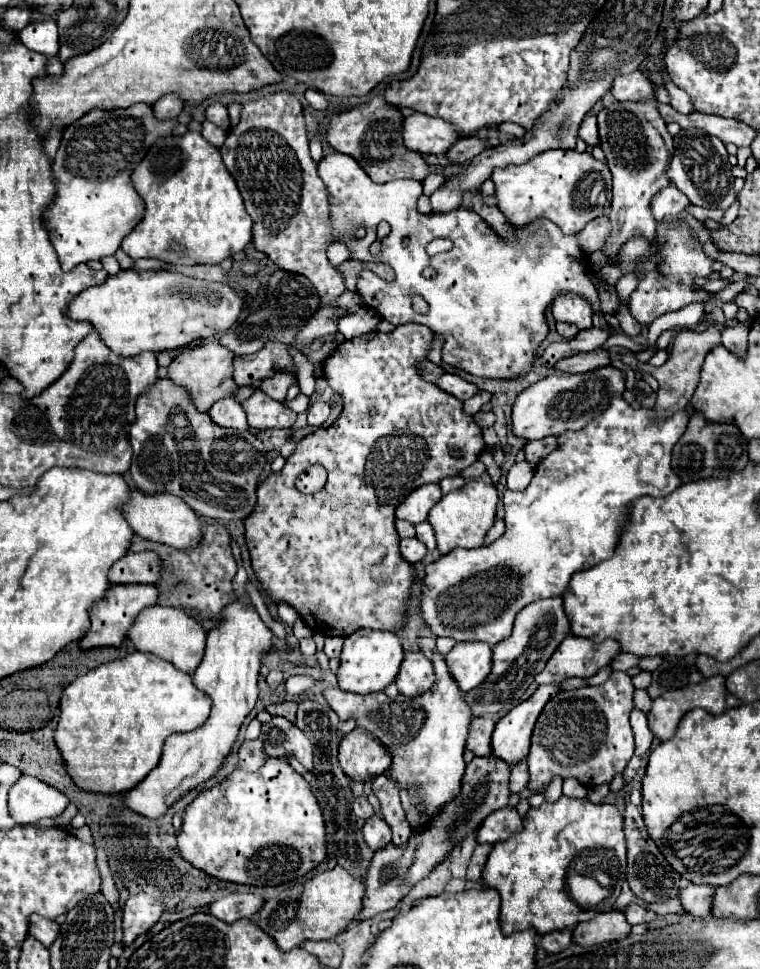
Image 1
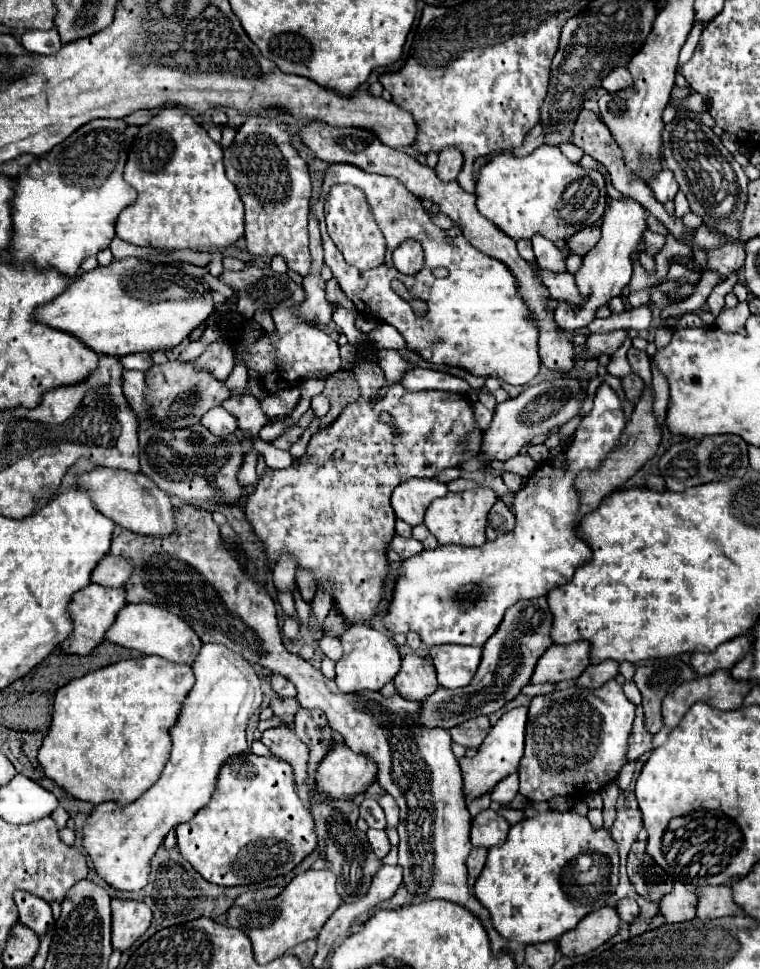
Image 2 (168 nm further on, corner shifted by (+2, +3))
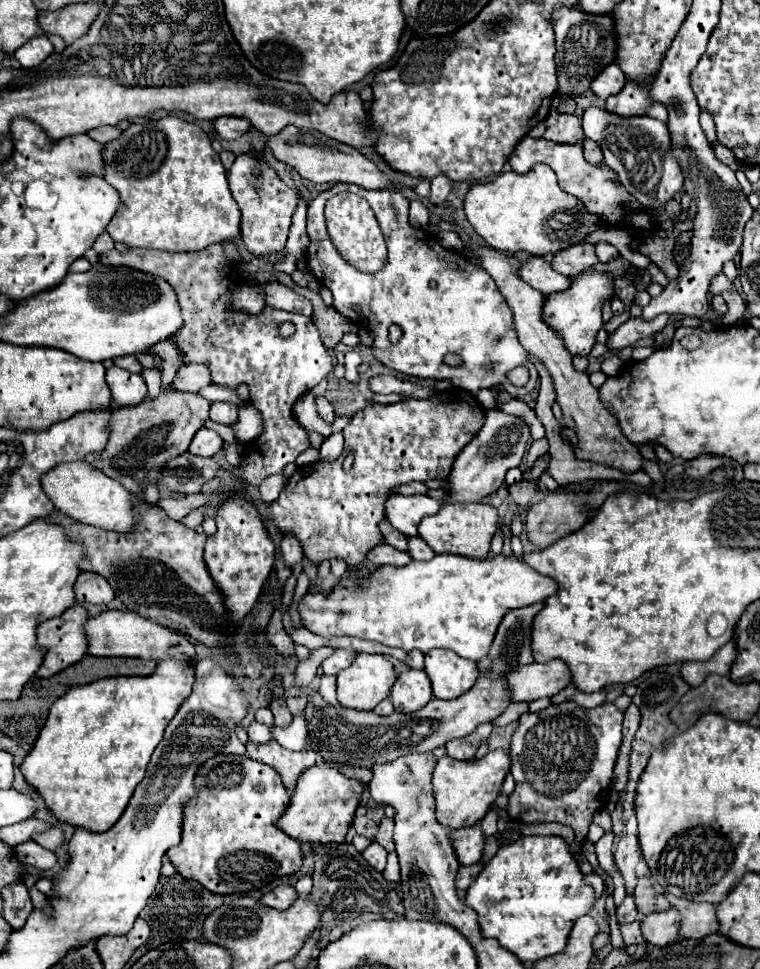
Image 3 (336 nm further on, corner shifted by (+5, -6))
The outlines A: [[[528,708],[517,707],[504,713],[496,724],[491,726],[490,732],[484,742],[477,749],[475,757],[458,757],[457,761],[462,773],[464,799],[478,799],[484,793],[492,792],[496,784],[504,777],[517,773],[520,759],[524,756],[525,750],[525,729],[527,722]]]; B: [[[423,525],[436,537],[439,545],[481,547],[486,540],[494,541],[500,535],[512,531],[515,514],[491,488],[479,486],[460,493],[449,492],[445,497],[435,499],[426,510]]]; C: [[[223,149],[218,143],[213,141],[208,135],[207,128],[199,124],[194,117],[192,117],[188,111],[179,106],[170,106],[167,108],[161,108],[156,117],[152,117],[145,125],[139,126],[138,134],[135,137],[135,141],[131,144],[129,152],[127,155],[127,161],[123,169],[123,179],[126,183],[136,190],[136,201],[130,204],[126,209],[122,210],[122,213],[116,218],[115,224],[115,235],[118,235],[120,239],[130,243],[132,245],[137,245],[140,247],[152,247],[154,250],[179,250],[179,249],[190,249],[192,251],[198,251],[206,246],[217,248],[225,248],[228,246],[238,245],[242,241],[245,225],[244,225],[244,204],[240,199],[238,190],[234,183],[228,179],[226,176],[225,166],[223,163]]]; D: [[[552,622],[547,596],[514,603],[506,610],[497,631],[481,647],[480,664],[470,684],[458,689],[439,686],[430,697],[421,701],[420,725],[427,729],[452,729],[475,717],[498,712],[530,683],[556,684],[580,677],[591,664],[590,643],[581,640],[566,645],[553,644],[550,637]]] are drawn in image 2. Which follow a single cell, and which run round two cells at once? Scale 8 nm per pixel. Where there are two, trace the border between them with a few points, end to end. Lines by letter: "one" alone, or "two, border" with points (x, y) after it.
A: one
B: two, border (498, 498), (487, 514), (485, 527), (487, 539)
C: one
D: two, border (553, 644), (536, 662), (531, 674), (531, 682)

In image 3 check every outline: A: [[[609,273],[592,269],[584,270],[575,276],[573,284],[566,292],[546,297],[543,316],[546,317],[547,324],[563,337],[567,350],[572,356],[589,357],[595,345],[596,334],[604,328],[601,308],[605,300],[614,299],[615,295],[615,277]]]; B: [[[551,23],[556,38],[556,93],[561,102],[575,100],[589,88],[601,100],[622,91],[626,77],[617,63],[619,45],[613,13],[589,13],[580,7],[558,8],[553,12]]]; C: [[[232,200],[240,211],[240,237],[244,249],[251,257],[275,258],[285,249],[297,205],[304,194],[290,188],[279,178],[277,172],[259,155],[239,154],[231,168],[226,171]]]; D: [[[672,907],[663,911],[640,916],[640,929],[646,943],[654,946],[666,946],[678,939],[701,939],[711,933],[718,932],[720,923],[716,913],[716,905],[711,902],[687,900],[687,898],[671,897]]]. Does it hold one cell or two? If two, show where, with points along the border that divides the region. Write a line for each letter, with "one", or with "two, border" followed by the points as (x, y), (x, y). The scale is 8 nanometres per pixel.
A: one
B: two, border (616, 62), (611, 63), (590, 84), (591, 87)
C: one
D: two, border (672, 907), (677, 910), (681, 917), (678, 932), (681, 937)

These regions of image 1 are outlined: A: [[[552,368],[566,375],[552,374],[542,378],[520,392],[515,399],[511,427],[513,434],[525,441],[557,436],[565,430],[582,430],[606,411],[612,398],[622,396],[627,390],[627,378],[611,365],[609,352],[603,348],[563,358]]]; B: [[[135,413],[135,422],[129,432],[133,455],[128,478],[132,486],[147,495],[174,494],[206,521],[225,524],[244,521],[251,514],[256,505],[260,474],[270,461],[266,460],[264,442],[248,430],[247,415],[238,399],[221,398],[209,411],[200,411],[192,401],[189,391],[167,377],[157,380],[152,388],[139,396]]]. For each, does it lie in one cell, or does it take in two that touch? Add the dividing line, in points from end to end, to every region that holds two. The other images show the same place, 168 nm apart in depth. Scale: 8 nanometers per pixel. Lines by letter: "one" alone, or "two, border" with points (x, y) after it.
A: two, border (610, 365), (606, 364), (581, 373), (566, 375)
B: two, border (208, 411), (209, 417), (223, 427), (247, 429)

